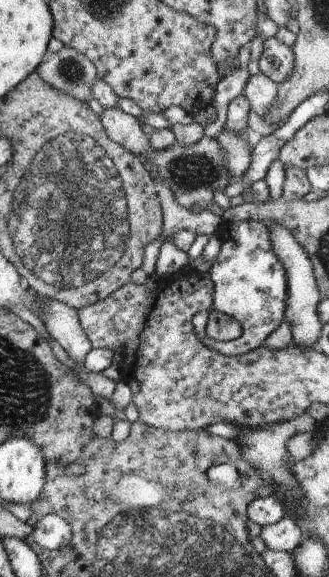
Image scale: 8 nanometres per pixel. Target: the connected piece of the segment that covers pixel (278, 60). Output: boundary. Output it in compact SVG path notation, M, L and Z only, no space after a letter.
M271 36L262 42L262 51L257 60L259 71L273 83L278 84L291 73L292 49L275 36Z

